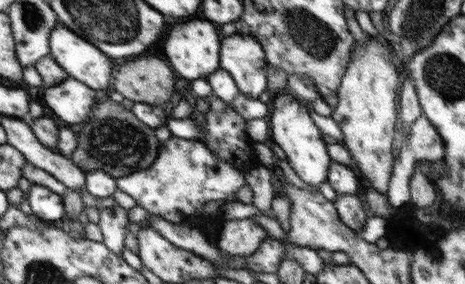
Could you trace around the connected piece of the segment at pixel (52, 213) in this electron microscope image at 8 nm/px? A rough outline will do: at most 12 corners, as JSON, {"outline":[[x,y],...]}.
{"outline":[[33,184],[27,197],[33,216],[57,224],[66,211],[47,186]]}

